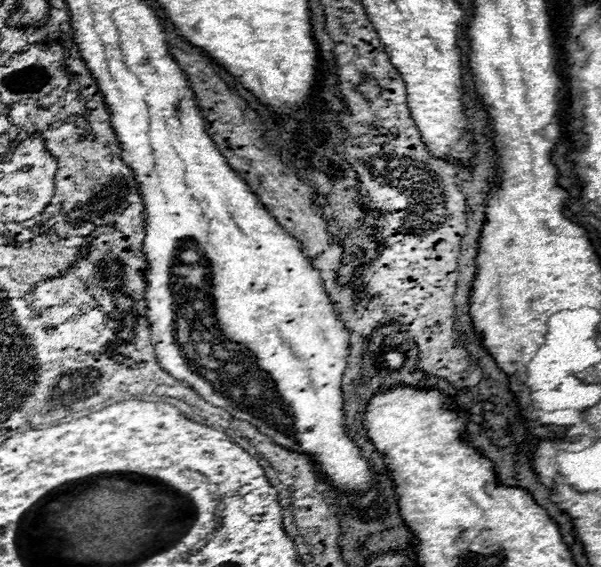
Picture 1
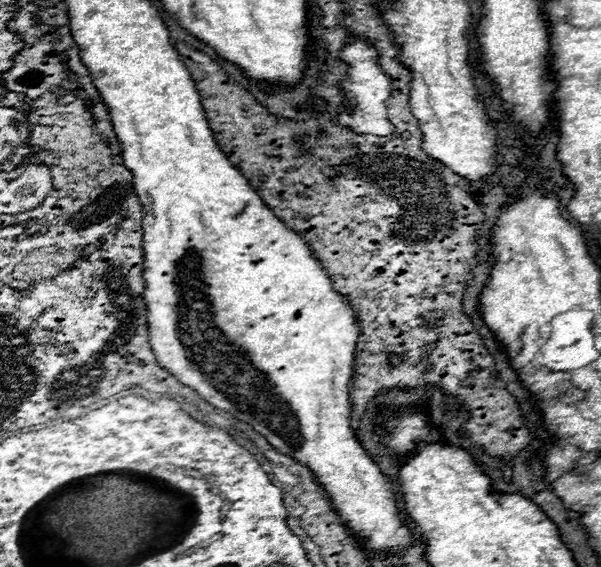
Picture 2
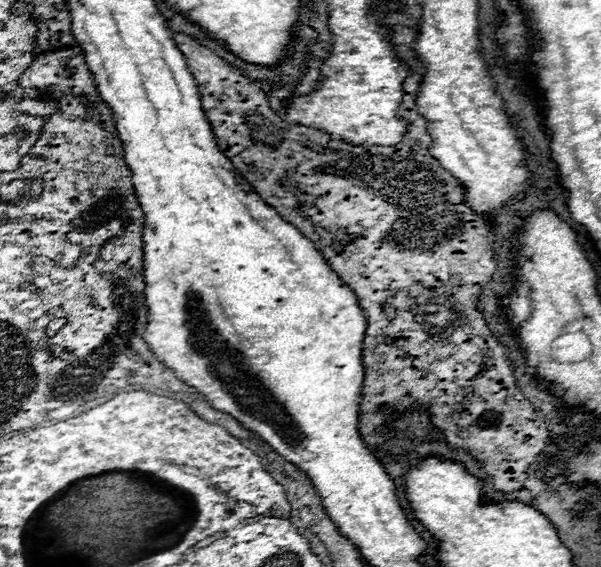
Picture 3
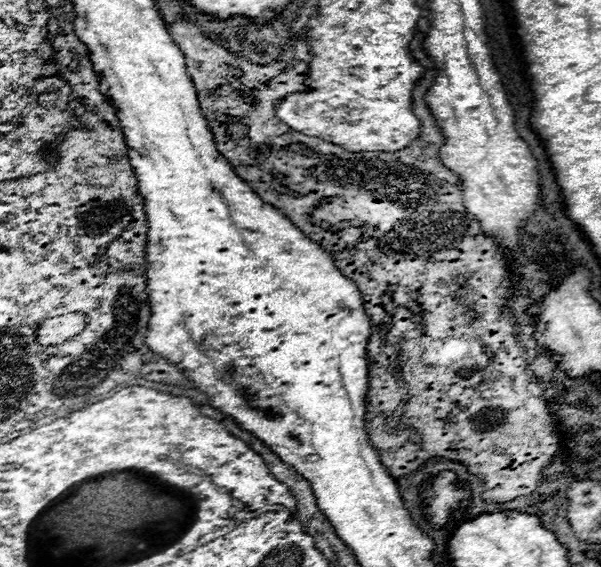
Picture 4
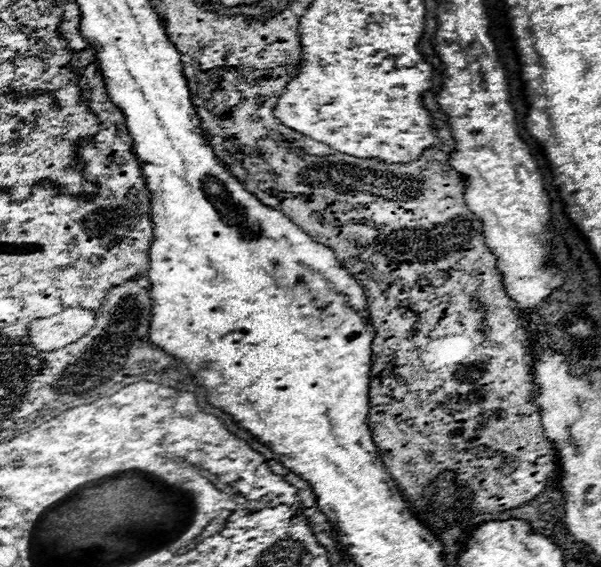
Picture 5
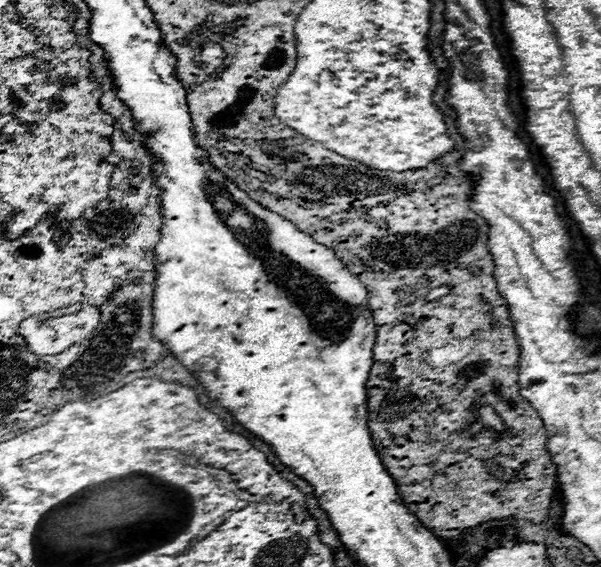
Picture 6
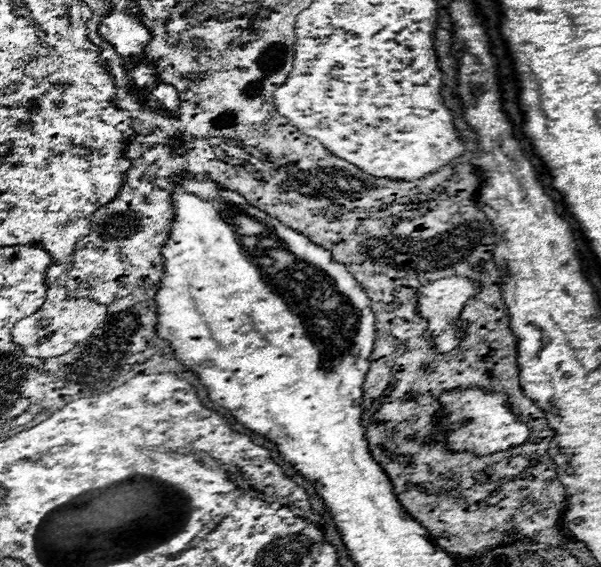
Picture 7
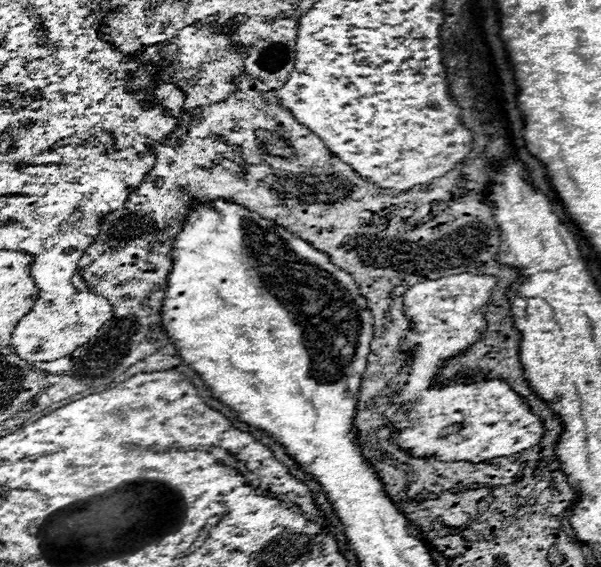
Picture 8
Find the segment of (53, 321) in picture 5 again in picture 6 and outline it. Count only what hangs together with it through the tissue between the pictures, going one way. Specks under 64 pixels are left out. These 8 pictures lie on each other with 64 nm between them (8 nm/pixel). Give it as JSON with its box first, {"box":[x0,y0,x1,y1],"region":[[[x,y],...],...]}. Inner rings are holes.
{"box":[18,304,100,354],"region":[[[74,304],[74,306],[62,308],[62,310],[32,316],[32,318],[28,318],[20,324],[18,332],[26,340],[30,352],[34,352],[34,354],[60,354],[66,348],[70,348],[72,344],[76,344],[76,342],[84,340],[86,336],[90,336],[96,330],[98,324],[100,324],[98,308],[84,306],[84,304]]]}

